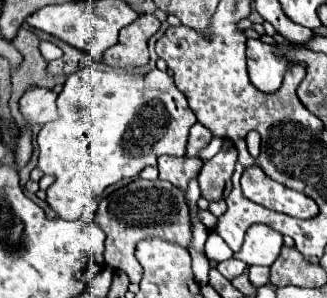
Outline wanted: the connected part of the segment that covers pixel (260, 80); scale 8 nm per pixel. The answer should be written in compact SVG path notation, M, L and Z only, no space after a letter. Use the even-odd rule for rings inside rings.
M261 40L247 42L247 70L251 84L265 92L273 94L279 90L283 82L283 74L291 64L289 52L293 50L291 44L287 46L269 46Z

